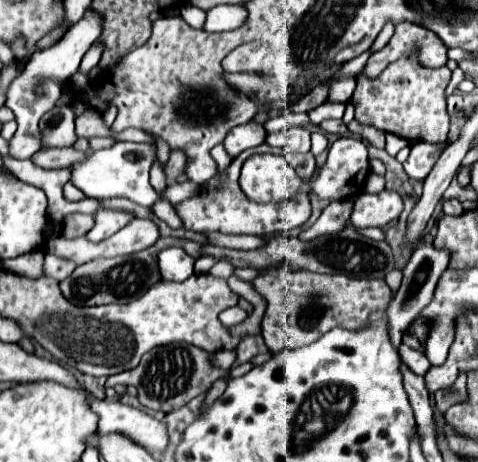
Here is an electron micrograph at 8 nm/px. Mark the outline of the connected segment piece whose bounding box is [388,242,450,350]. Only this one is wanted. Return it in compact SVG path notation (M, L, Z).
M420 242L418 250L412 254L408 264L402 268L402 274L404 274L402 286L394 294L392 302L388 304L388 334L390 334L392 346L396 350L402 344L404 330L416 320L416 316L420 316L420 312L424 310L424 304L428 304L428 300L432 300L432 292L436 290L436 280L440 280L440 272L444 272L444 268L448 266L448 260L450 260L448 250L436 250L434 246Z

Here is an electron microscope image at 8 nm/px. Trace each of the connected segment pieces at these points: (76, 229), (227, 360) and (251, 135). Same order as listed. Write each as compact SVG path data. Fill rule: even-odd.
M70 214L66 216L66 228L64 228L64 236L66 238L78 238L84 236L94 224L94 216L92 214Z
M220 350L220 352L216 352L216 354L212 356L212 364L214 364L216 368L222 368L222 370L232 368L234 360L236 360L236 352L232 352L232 350Z
M250 120L248 124L236 126L230 131L224 140L224 148L232 156L238 156L246 148L260 146L264 142L264 138L266 138L264 126L258 120Z

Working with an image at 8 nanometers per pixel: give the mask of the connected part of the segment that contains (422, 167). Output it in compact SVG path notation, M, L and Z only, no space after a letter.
M416 142L410 144L410 156L404 162L404 170L418 180L424 180L428 176L428 172L432 170L432 166L436 164L440 152L448 146L448 142L444 144L428 144L428 142Z

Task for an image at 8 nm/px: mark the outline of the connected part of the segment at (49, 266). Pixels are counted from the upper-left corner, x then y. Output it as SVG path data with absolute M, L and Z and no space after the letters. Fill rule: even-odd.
M48 256L44 258L44 276L46 278L54 278L54 280L64 280L70 276L70 272L76 268L76 264L72 264L70 260L58 258L58 256Z

